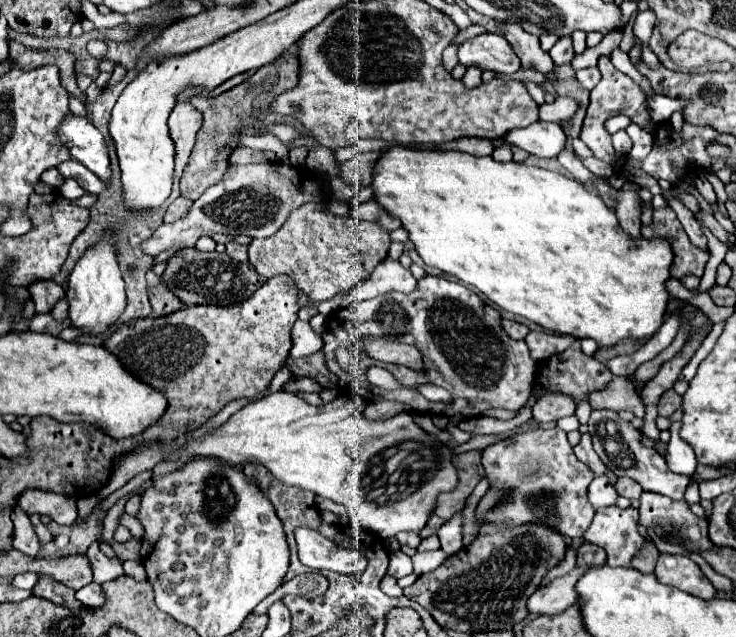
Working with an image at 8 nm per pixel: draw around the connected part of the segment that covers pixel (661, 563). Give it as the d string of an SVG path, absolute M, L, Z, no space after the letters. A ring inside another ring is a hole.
M660 554L654 576L660 584L680 588L692 596L710 600L716 596L714 586L710 580L702 574L702 570L686 556L672 556L672 554Z

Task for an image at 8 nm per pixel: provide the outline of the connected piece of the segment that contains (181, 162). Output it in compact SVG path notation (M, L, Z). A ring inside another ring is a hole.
M178 102L170 114L170 136L176 144L176 170L174 178L180 180L184 166L190 158L192 146L196 142L196 132L202 124L202 112L198 112L190 102Z

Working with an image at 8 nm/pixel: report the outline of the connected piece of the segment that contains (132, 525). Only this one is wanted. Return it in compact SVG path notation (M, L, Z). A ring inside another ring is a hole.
M124 513L120 519L120 524L125 526L131 532L132 536L138 539L142 538L144 530L137 518Z

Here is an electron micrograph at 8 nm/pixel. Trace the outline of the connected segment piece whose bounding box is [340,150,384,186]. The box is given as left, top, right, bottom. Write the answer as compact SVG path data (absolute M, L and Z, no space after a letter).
M368 152L368 154L358 154L356 158L348 160L340 166L340 176L350 180L350 182L360 182L362 186L370 186L372 174L374 174L374 164L380 160L384 152Z

